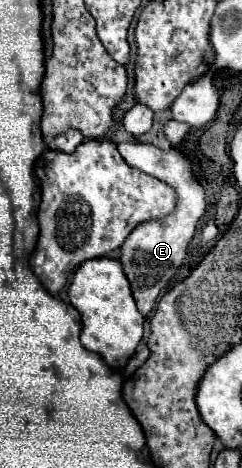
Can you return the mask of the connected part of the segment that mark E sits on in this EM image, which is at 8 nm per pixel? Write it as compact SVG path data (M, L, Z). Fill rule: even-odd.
M120 143L118 151L124 157L124 161L128 161L132 167L168 183L176 191L176 209L170 215L140 223L120 245L118 259L124 267L126 279L130 281L130 289L138 305L138 311L142 315L148 315L154 309L160 291L168 285L168 281L176 275L176 271L186 259L188 243L194 237L196 225L206 211L206 197L204 197L204 189L192 177L188 159L180 151L176 149L162 151L154 145L144 145L144 143Z

